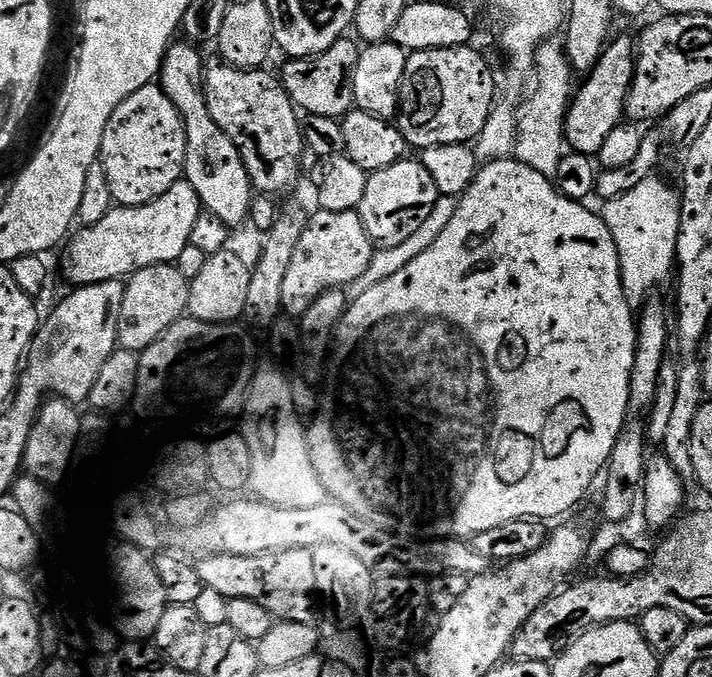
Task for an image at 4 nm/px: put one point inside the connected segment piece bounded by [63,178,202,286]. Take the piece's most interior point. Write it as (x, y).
(127, 239)

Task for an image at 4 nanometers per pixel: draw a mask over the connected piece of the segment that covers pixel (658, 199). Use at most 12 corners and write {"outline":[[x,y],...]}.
{"outline":[[660,174],[611,201],[622,271],[652,288],[678,264],[682,196]]}

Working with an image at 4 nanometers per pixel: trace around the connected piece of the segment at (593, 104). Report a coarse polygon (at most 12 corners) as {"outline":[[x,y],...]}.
{"outline":[[620,36],[579,85],[571,147],[599,153],[625,119],[638,44]]}

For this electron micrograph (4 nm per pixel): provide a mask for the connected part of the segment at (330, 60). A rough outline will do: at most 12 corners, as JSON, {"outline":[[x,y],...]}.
{"outline":[[342,38],[287,61],[282,83],[297,109],[352,111],[362,51]]}

